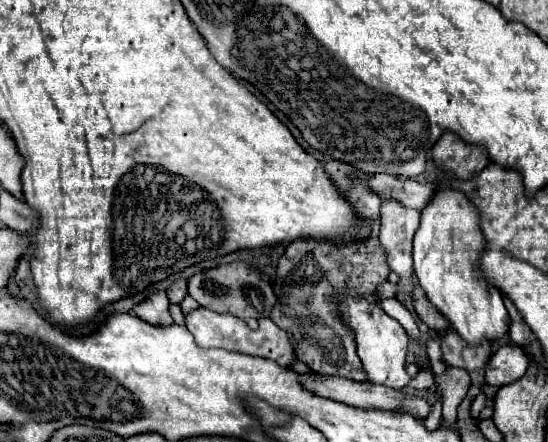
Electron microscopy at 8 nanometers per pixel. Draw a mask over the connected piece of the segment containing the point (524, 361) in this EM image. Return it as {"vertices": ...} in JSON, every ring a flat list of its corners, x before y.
{"vertices":[[502,345,486,363,486,385,502,387,512,381,518,381,526,373,528,365,530,361,520,347]]}

